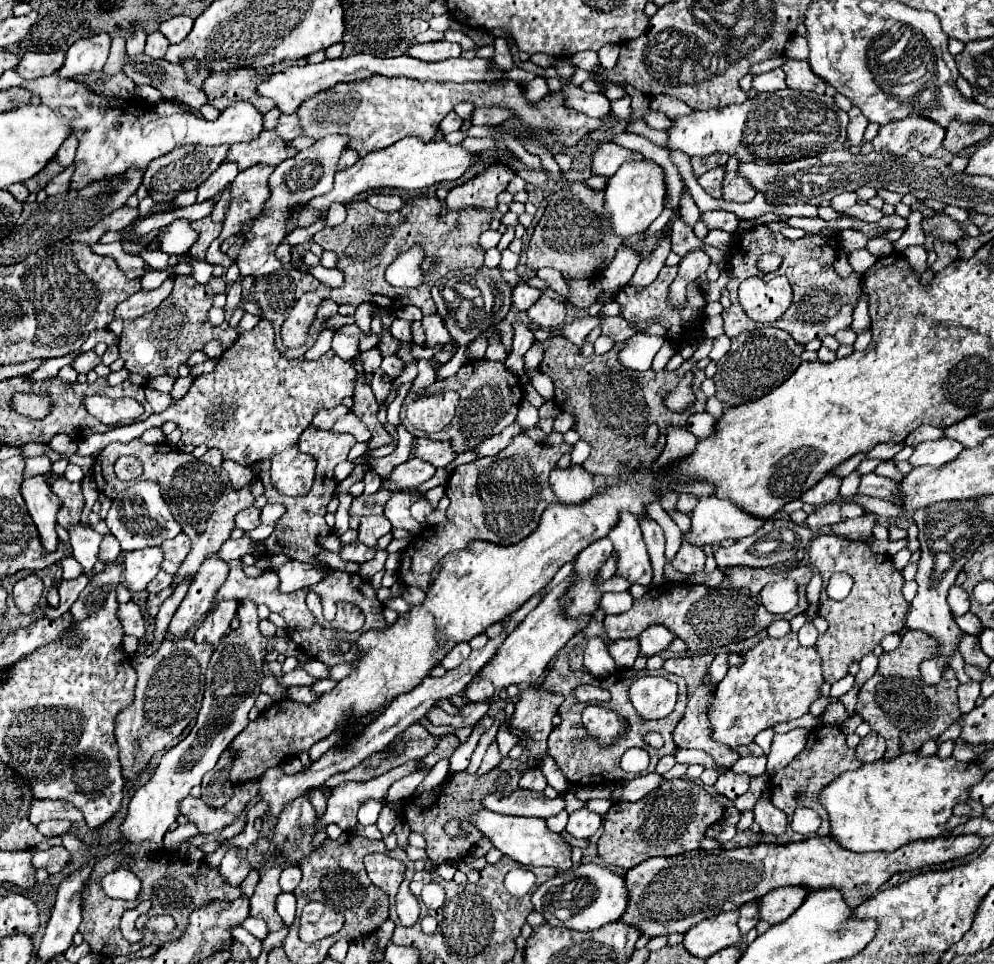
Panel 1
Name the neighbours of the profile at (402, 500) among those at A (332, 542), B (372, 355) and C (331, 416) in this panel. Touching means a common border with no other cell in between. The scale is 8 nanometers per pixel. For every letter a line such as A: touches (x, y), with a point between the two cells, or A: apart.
A: apart
B: apart
C: apart

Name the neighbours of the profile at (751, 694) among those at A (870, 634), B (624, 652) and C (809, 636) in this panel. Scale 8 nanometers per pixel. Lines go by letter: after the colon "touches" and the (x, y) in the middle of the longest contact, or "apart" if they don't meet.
A: touches (821, 662)
B: apart
C: touches (801, 644)

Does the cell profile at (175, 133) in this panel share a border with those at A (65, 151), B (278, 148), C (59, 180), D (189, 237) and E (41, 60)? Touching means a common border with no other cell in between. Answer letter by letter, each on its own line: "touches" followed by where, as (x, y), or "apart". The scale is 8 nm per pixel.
A: touches (76, 147)
B: touches (247, 141)
C: touches (71, 176)
D: apart
E: touches (39, 77)

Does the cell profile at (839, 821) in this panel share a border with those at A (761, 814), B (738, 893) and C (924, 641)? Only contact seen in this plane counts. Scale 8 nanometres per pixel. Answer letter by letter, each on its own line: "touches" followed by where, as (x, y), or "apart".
A: apart
B: touches (882, 851)
C: touches (898, 755)

